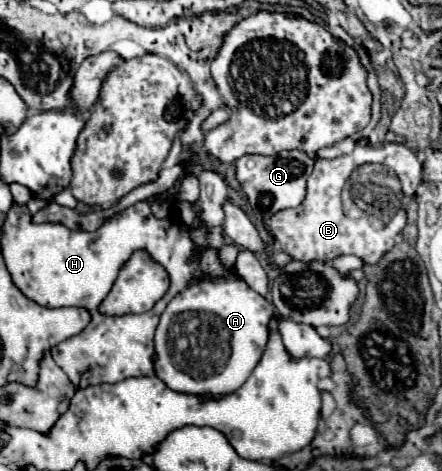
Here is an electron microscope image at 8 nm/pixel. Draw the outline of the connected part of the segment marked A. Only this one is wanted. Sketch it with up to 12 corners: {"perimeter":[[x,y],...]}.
{"perimeter":[[242,279],[168,303],[156,377],[236,391],[262,357],[274,307]]}

